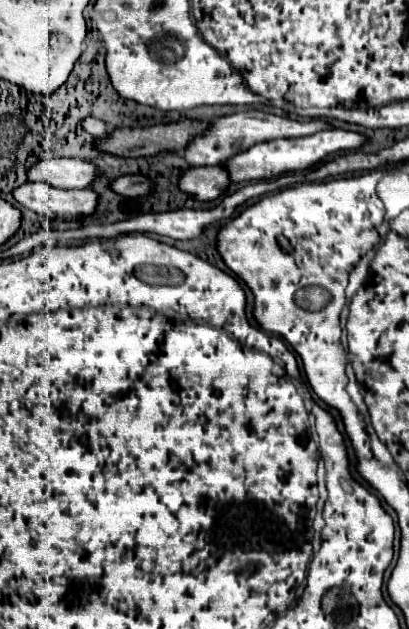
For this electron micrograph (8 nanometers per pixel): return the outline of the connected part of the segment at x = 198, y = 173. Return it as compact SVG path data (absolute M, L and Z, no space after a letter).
M190 167L180 177L180 189L198 201L218 199L228 185L230 177L224 167Z

